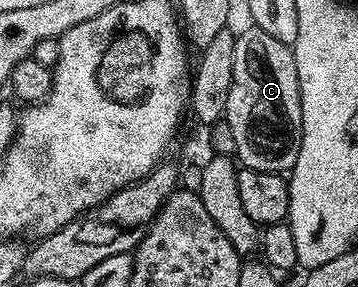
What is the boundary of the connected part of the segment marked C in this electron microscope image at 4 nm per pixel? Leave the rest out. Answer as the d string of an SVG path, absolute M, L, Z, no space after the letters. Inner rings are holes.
M249 26L245 33L237 36L235 71L231 74L231 94L227 94L223 119L231 126L231 134L235 134L236 159L244 167L278 174L292 170L299 158L301 145L301 91L297 63L290 45L278 42L256 26Z

